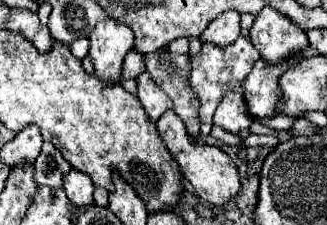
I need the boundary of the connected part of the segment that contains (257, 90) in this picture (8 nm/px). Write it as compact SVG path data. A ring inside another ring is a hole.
M304 54L296 56L292 64L280 64L280 68L272 68L270 64L264 64L264 60L258 60L254 64L250 76L242 82L244 100L248 104L250 116L258 120L276 116L276 108L282 102L282 92L278 92L278 80L290 66L294 66L302 58Z

